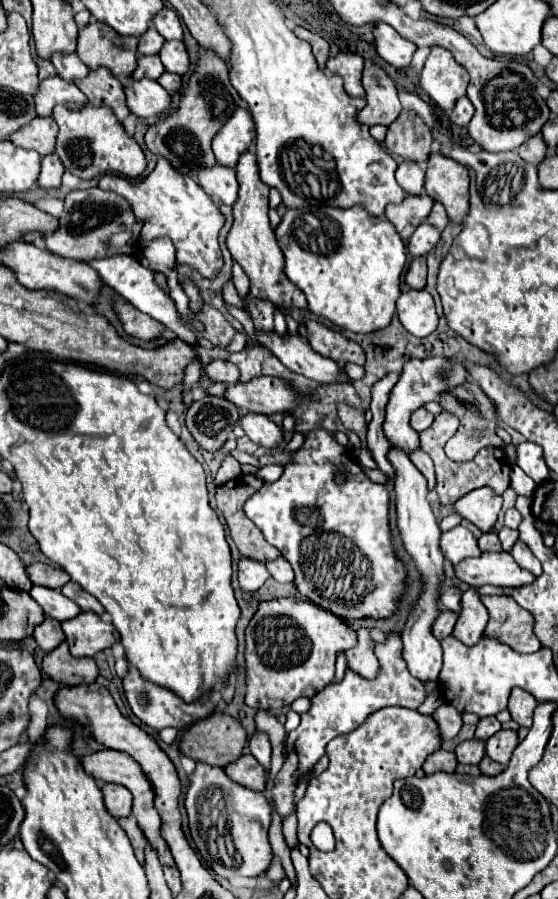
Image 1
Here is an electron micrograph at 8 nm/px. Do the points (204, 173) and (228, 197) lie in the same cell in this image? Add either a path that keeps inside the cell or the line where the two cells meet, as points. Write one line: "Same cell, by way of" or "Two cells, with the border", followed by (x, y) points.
Same cell, by way of (219, 180)

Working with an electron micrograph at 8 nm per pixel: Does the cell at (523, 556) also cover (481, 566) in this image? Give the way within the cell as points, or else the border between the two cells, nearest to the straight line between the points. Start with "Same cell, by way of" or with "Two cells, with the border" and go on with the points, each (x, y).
Two cells, with the border (509, 551), (521, 568), (528, 570), (528, 572), (531, 572), (536, 577)

